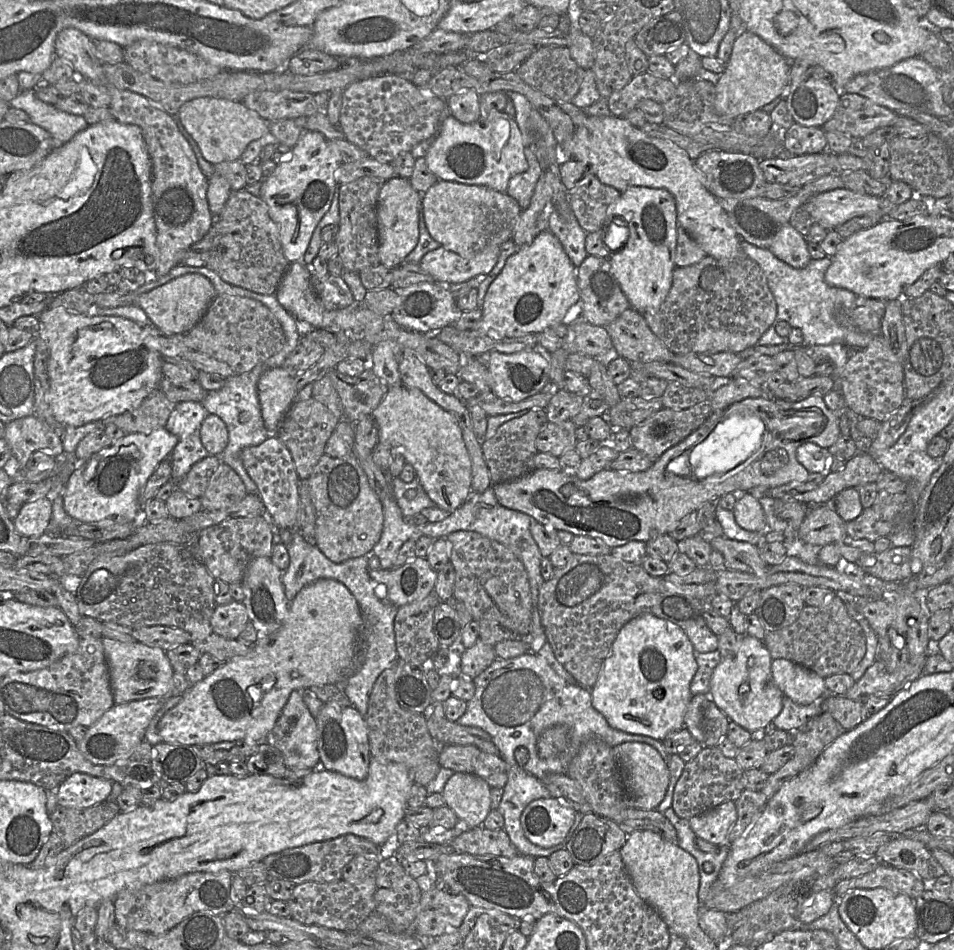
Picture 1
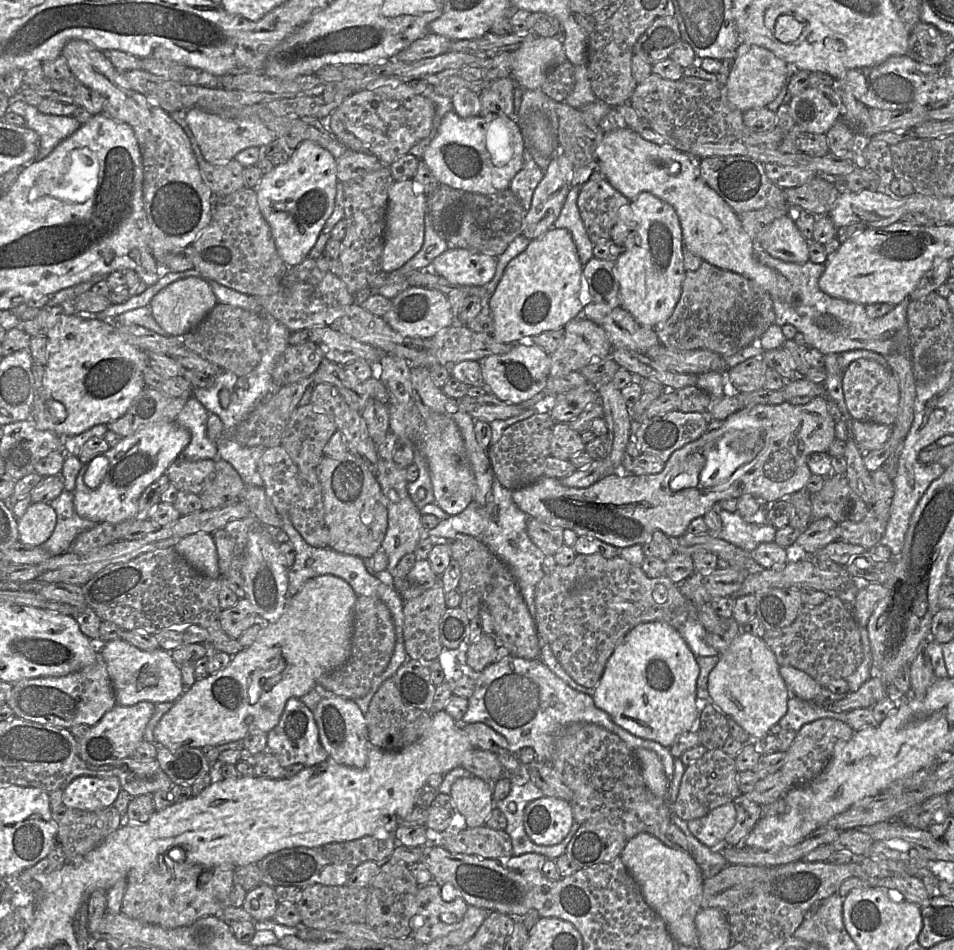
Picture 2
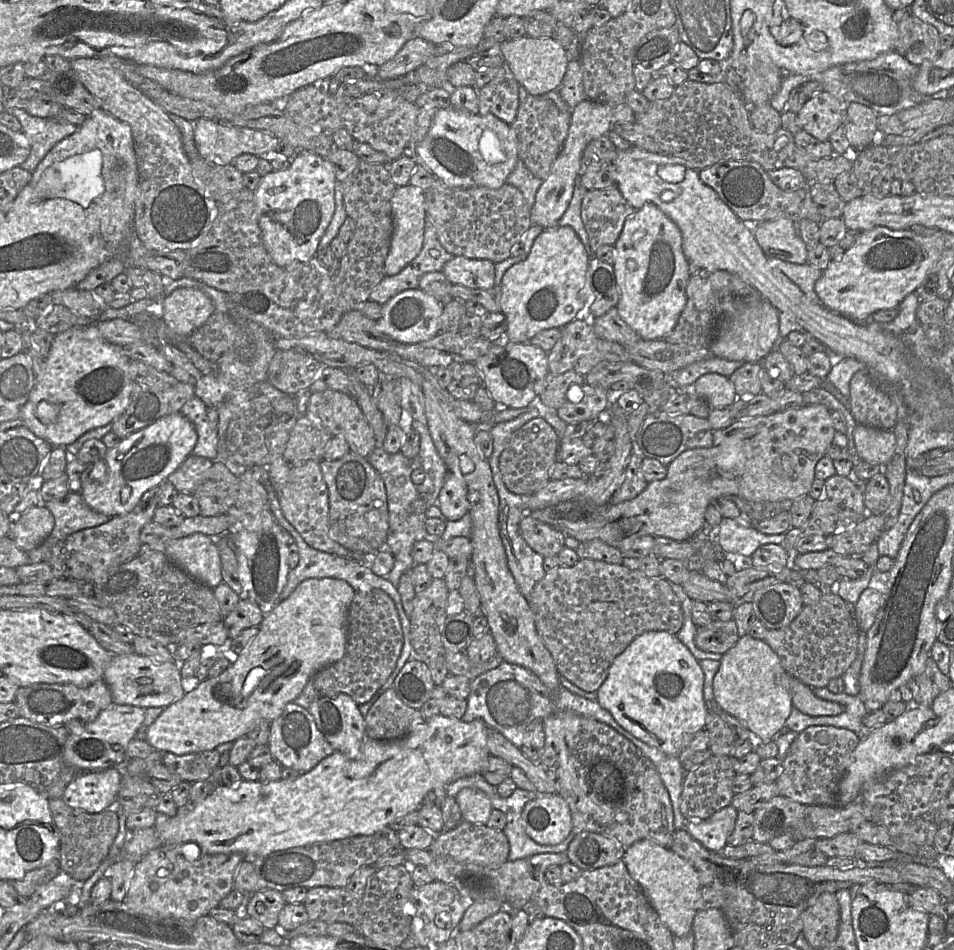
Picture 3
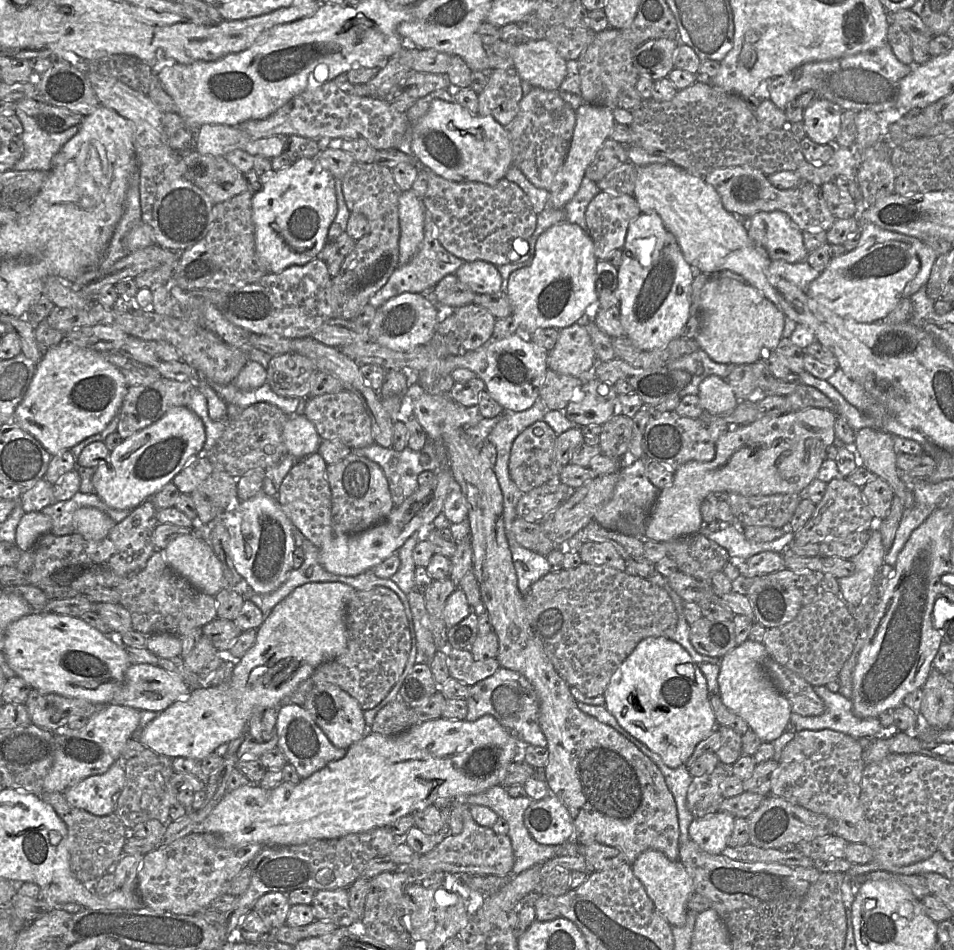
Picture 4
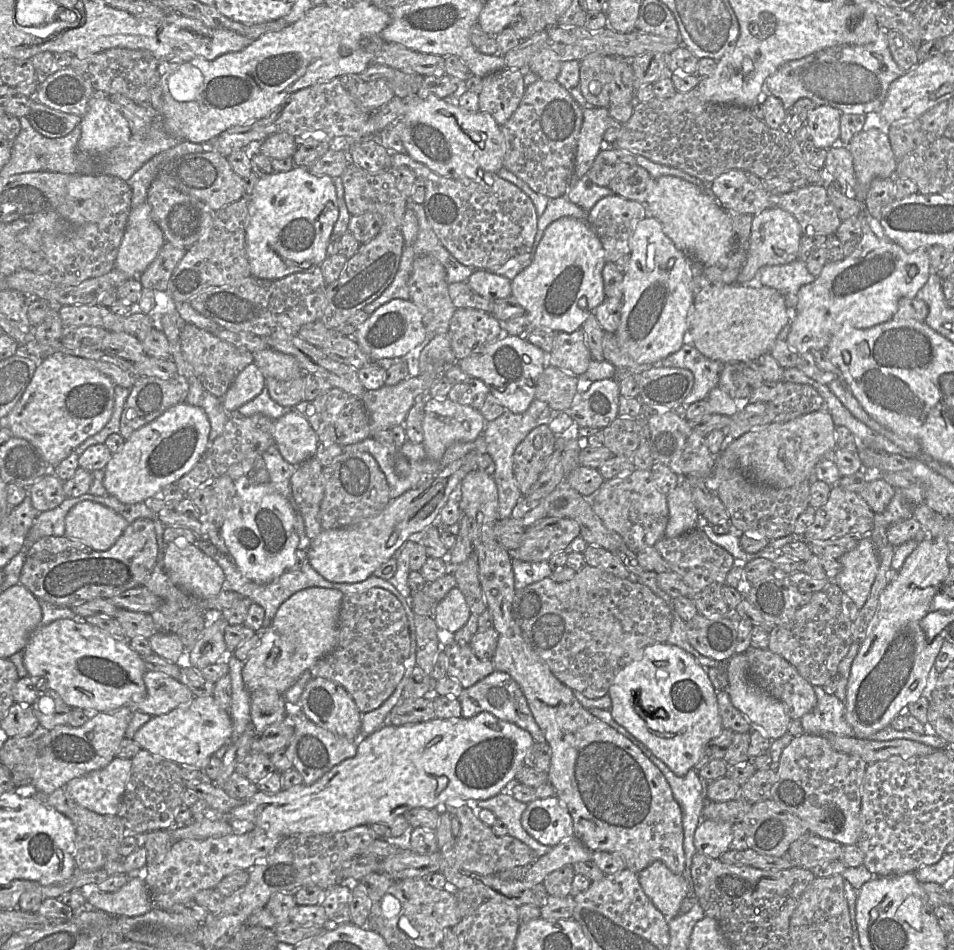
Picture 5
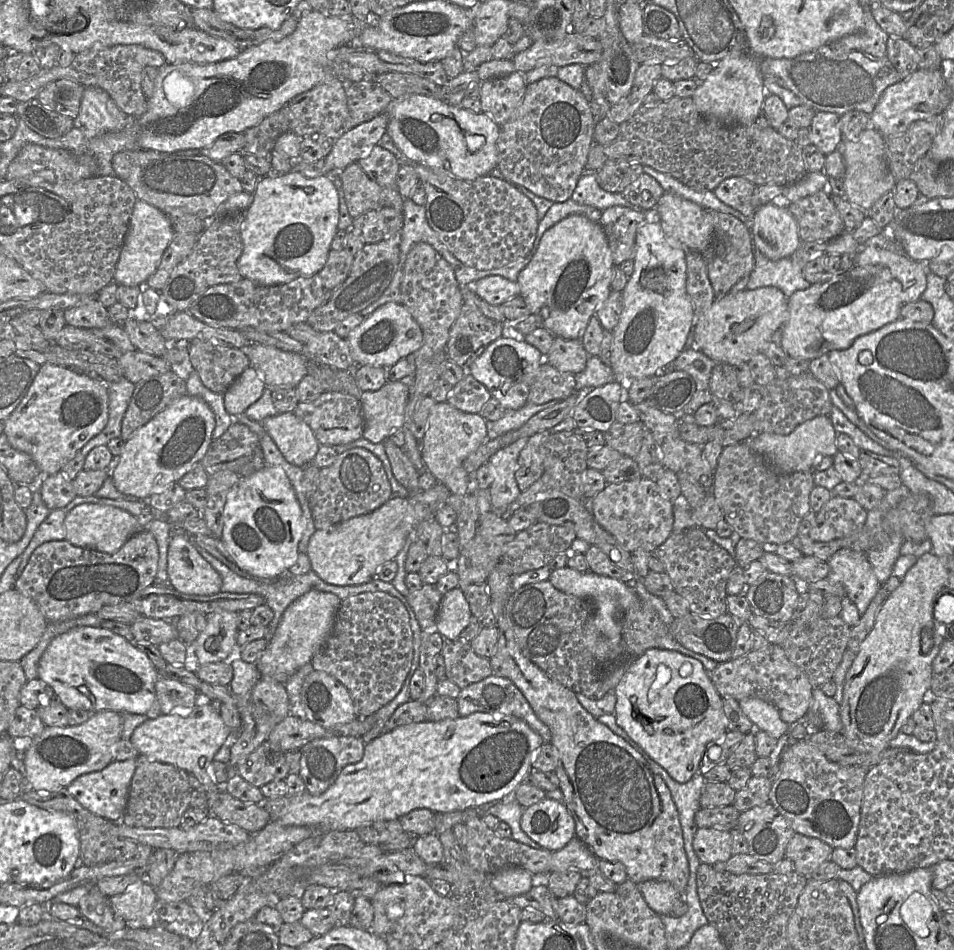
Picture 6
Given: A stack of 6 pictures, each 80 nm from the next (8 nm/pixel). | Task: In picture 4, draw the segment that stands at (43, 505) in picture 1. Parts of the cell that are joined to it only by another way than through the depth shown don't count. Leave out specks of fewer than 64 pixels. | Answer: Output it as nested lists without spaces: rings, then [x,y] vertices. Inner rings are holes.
[[[41,511],[27,512],[21,518],[15,544],[21,552],[32,551],[38,540],[52,529],[52,520]]]

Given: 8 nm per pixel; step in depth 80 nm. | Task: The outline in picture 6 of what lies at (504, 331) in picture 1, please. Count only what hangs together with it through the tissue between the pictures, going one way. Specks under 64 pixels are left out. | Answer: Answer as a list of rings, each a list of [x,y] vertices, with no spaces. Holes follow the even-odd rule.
[[[572,214],[548,229],[530,263],[520,272],[519,295],[554,336],[582,339],[590,318],[611,293],[614,262],[600,223]]]

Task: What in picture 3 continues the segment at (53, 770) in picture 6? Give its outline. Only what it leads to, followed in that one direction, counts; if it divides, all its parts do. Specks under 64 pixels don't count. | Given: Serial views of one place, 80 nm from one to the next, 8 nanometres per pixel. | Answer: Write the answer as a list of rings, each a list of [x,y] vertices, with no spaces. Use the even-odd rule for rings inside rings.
[[[113,702],[107,709],[101,711],[94,721],[87,723],[82,734],[69,734],[63,757],[65,763],[74,769],[64,770],[49,786],[47,796],[51,799],[62,798],[67,785],[76,777],[77,771],[100,771],[124,762],[127,759],[127,746],[142,726],[146,709]]]

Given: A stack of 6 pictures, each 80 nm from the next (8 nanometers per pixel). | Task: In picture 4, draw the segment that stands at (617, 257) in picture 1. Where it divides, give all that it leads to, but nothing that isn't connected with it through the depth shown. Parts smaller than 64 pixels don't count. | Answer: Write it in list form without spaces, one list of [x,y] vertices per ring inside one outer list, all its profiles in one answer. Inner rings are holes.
[[[641,213],[630,223],[622,252],[622,263],[617,270],[620,322],[625,337],[641,350],[664,347],[683,334],[690,317],[694,268],[684,259],[675,237],[656,213]]]

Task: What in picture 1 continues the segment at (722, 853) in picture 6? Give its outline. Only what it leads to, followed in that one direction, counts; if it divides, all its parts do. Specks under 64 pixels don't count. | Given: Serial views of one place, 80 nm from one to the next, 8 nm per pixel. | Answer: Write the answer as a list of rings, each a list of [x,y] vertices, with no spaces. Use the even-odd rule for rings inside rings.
[[[733,801],[724,802],[710,810],[691,817],[689,825],[697,837],[715,845],[729,845],[728,833],[737,820]]]

